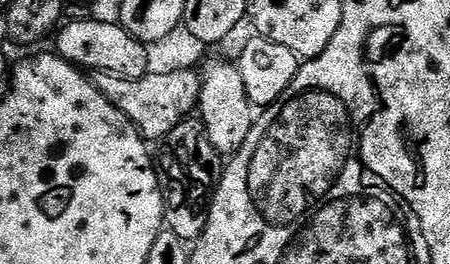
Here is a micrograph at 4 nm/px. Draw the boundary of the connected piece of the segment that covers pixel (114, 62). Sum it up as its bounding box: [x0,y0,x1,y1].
[56,19,150,80]

